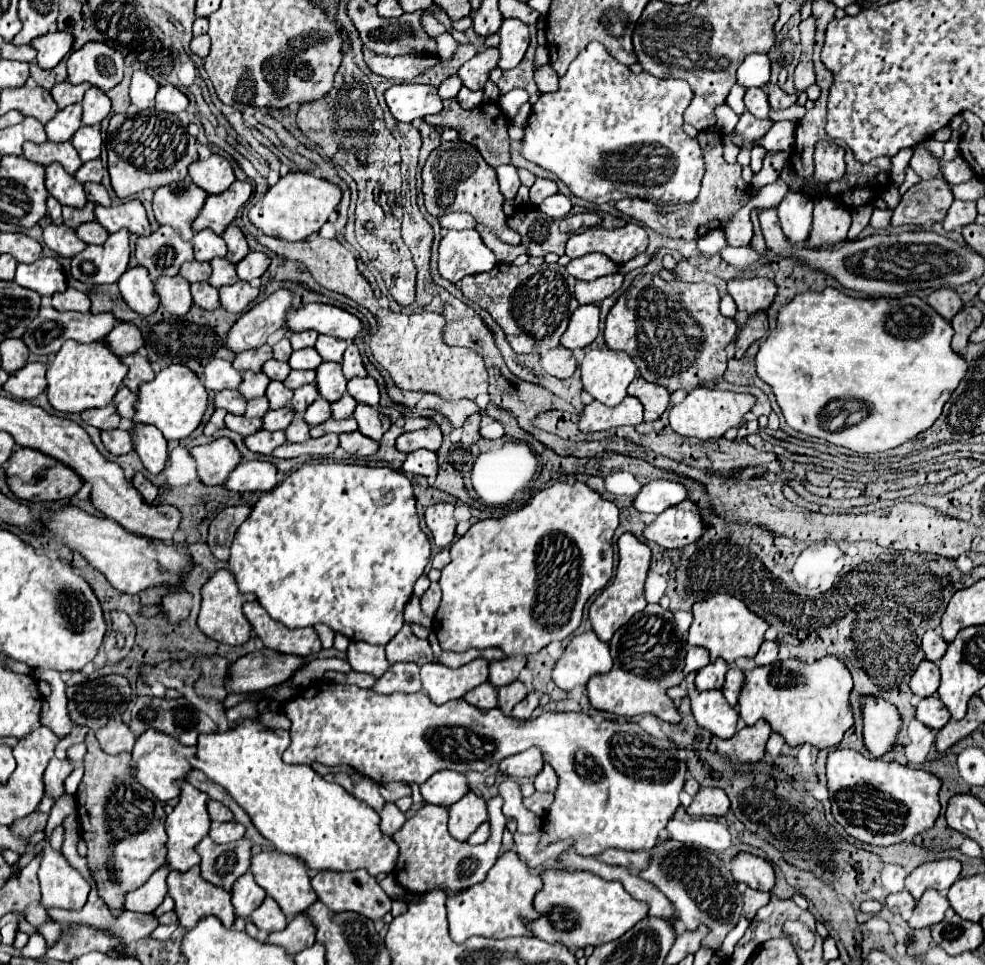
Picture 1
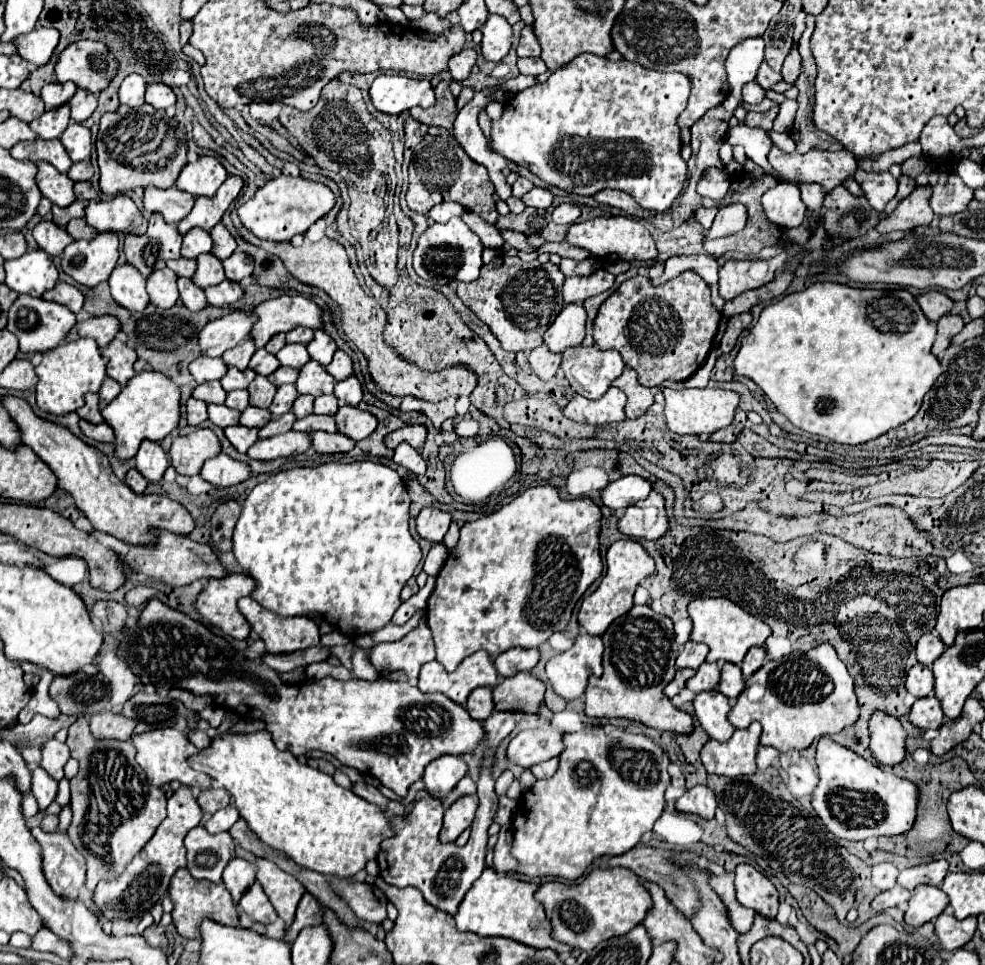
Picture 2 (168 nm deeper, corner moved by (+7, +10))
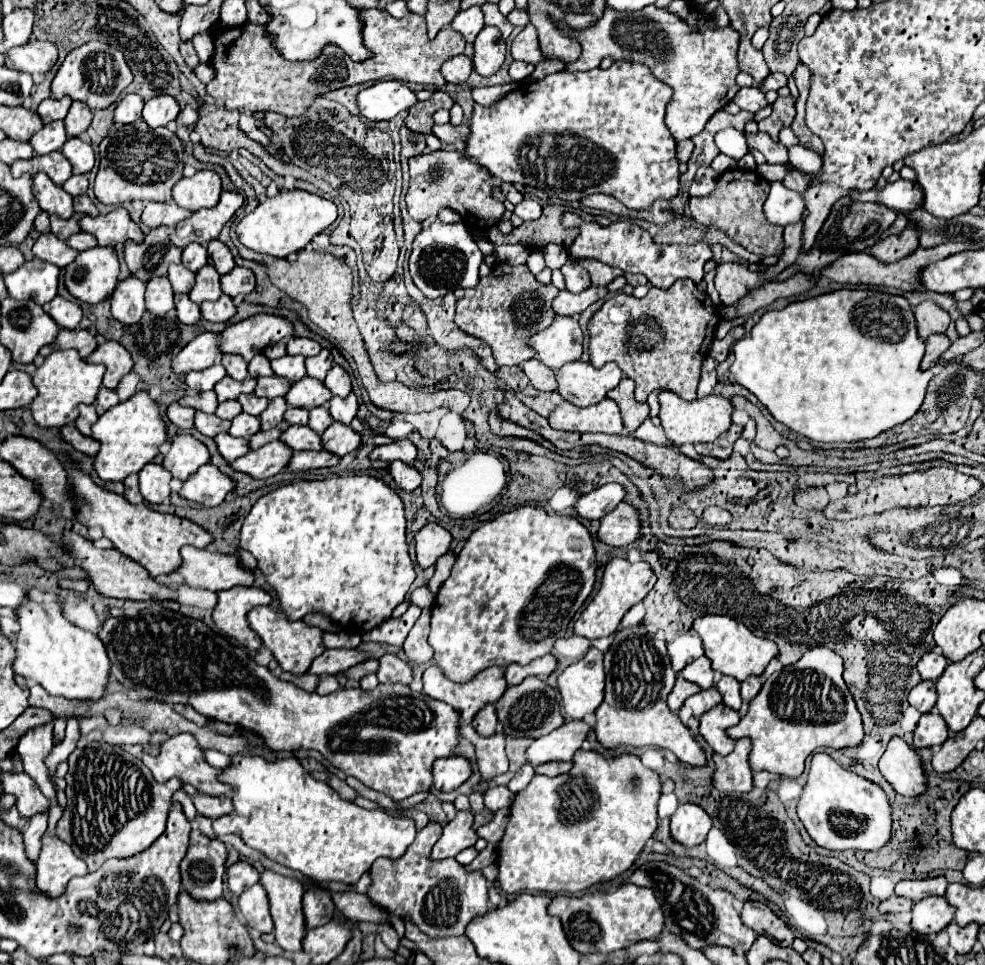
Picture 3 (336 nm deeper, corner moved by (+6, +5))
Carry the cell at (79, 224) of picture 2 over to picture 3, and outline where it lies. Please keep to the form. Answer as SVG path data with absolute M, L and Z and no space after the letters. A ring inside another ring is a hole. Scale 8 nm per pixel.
M78 232L78 234L70 236L70 238L66 240L66 244L68 244L70 248L82 252L82 250L86 250L86 248L94 248L94 246L96 246L96 240L94 240L94 236L90 236L90 234L86 234L86 232Z

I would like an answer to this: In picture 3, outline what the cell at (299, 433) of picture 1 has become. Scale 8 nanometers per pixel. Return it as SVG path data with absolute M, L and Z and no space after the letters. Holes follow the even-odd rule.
M280 422L280 424L278 424L276 428L272 428L272 430L266 430L266 432L258 432L258 434L254 434L254 436L248 440L250 450L258 450L260 446L264 446L264 444L268 444L268 442L278 440L280 434L282 434L286 428L288 428L288 424L286 424L286 422Z

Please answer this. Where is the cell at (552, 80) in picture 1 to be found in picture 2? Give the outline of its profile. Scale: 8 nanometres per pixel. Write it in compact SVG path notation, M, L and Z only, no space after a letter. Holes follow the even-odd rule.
M527 57L527 59L519 59L519 71L523 73L523 75L541 75L541 73L545 73L547 71L547 65L543 63L543 59L541 57Z

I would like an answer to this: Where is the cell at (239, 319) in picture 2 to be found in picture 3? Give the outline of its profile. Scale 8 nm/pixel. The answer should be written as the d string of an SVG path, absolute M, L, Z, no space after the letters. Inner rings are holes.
M202 332L172 360L172 372L178 376L186 376L188 372L200 372L220 358L222 354L218 352L218 334Z

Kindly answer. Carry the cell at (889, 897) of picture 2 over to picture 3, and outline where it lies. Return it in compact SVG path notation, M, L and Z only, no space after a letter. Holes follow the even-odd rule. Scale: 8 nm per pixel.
M892 896L892 898L884 900L880 904L880 908L882 908L882 914L888 914L888 912L892 912L892 914L908 912L912 908L912 900L906 900L906 898L900 898L900 896Z

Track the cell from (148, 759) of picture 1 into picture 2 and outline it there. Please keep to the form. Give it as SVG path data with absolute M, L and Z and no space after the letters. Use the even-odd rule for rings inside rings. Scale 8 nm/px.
M165 727L161 731L147 731L147 733L139 733L139 735L133 735L131 737L135 749L137 749L137 763L139 767L145 771L147 779L155 785L155 787L163 787L167 785L169 781L179 781L183 785L191 785L191 787L197 787L197 785L203 785L205 789L211 785L211 777L205 775L205 773L199 773L195 769L191 769L187 765L187 757L197 753L197 747L193 743L189 743L187 735L183 731L173 731L173 727Z

